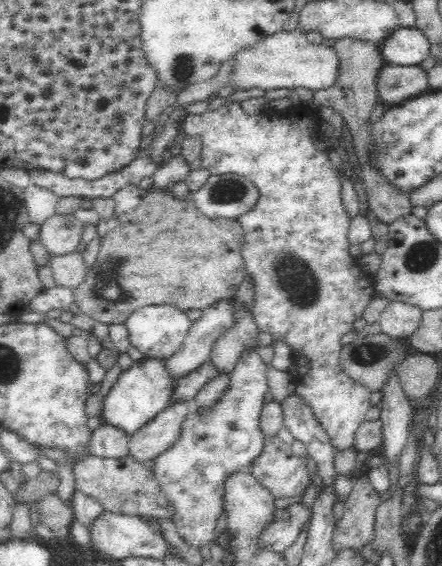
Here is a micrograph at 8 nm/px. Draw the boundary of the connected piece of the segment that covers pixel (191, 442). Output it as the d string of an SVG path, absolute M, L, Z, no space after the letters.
M256 349L242 351L239 363L230 373L230 384L223 397L214 403L214 407L197 411L192 404L190 415L184 419L180 437L174 446L164 453L160 453L154 460L152 474L160 484L160 490L166 494L170 506L176 510L173 523L180 537L192 547L209 547L215 538L214 529L216 521L223 511L224 484L226 478L235 471L240 471L244 466L250 466L254 459L264 451L266 435L259 429L259 413L264 403L265 395L269 391L266 364L258 355Z

